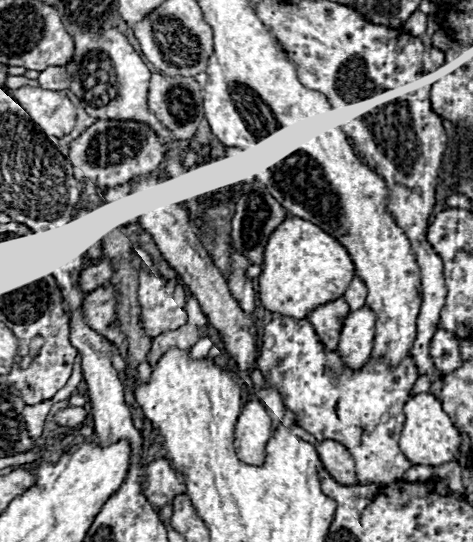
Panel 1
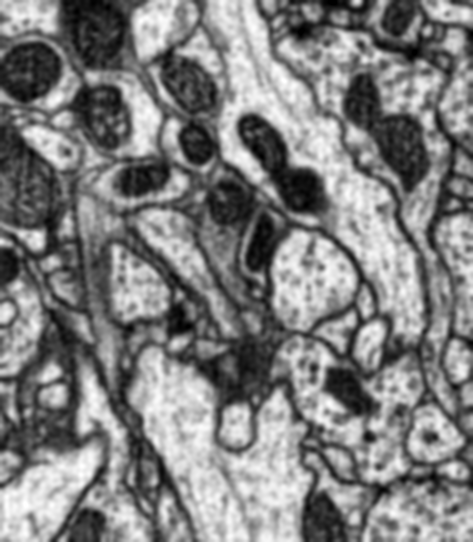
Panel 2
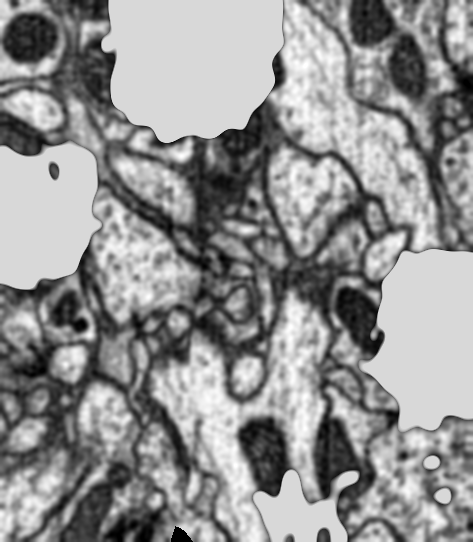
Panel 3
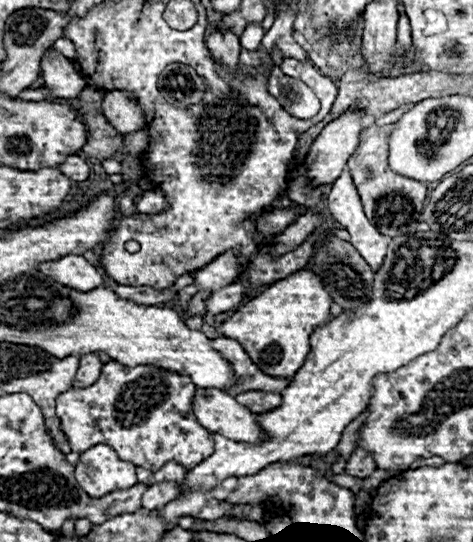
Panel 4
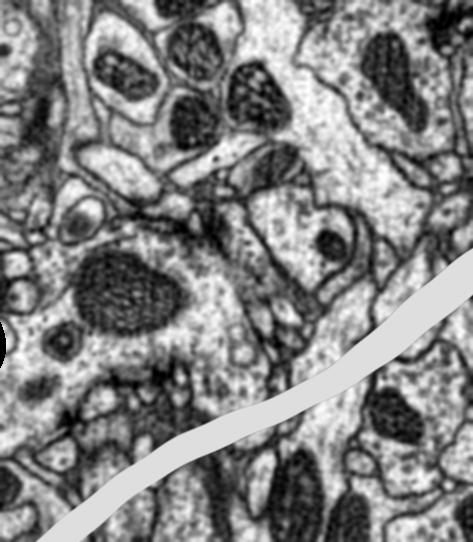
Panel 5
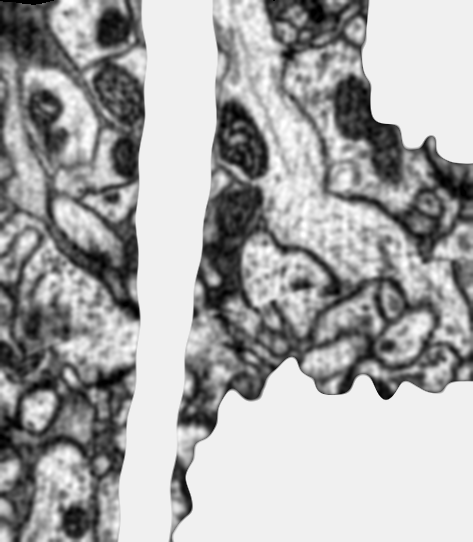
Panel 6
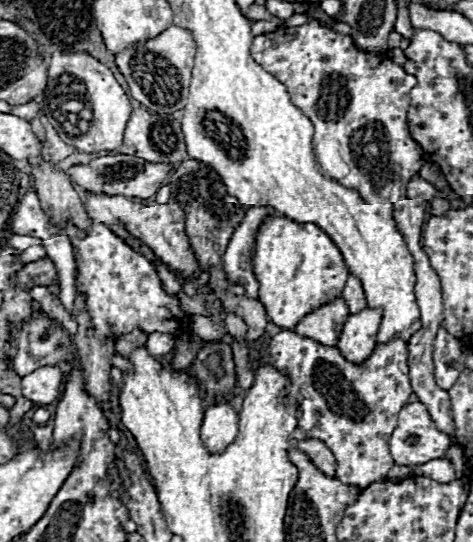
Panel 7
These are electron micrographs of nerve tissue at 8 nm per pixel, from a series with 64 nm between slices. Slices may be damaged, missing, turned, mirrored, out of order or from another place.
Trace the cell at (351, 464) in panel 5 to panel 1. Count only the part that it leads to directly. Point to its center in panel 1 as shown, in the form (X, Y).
(335, 458)

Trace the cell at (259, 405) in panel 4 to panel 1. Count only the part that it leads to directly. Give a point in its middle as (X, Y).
(355, 296)

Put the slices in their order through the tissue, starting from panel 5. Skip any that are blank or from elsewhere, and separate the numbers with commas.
5, 4, 6, 3, 7, 2, 1

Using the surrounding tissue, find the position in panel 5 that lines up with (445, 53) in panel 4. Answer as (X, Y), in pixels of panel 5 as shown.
(44, 67)

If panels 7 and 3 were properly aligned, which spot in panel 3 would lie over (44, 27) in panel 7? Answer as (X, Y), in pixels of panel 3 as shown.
(71, 0)

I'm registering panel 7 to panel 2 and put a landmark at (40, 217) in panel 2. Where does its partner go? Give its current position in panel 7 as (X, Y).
(5, 209)

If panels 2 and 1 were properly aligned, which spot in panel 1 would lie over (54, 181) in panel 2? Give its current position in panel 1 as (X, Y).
(69, 175)

